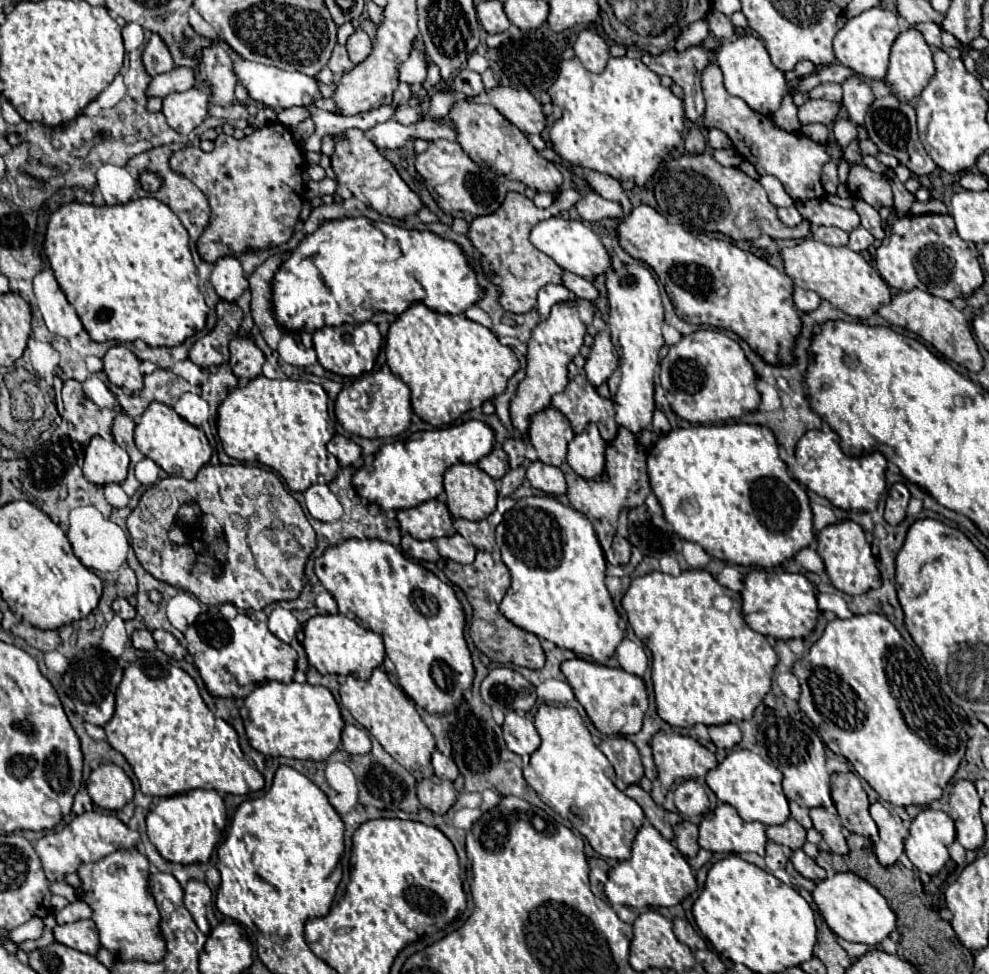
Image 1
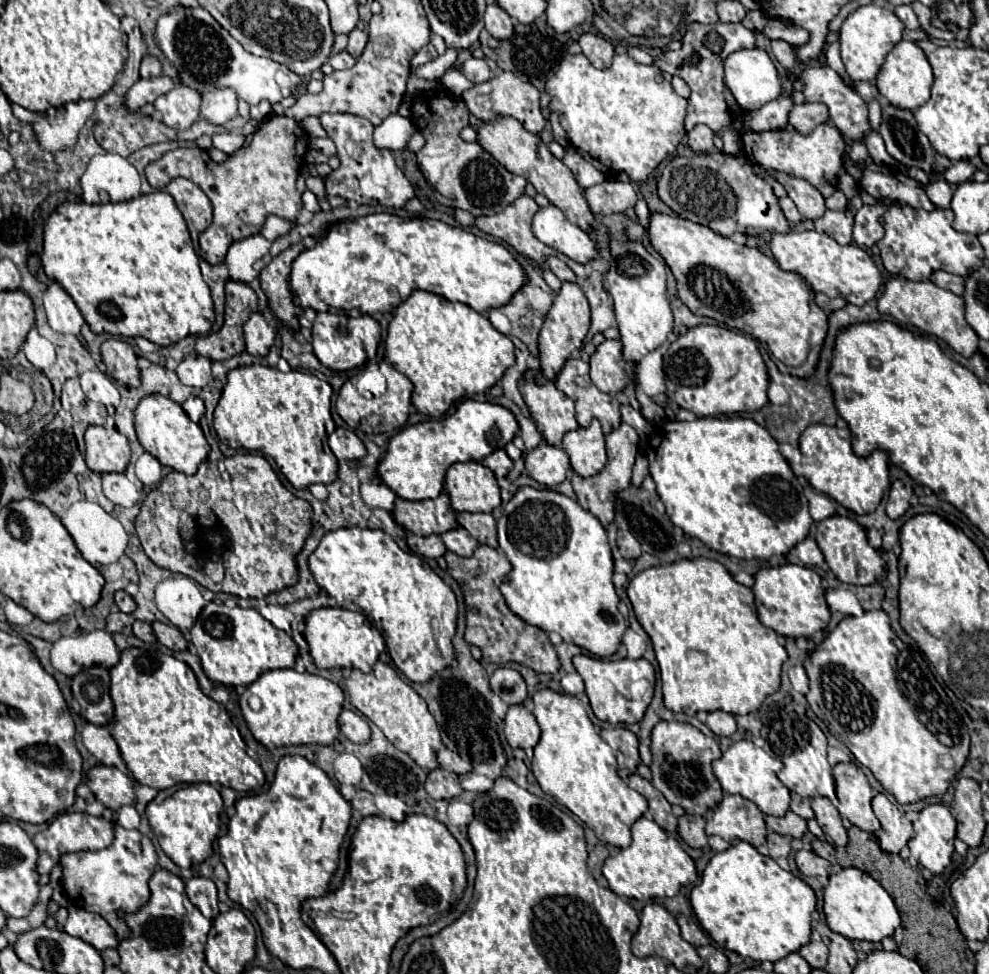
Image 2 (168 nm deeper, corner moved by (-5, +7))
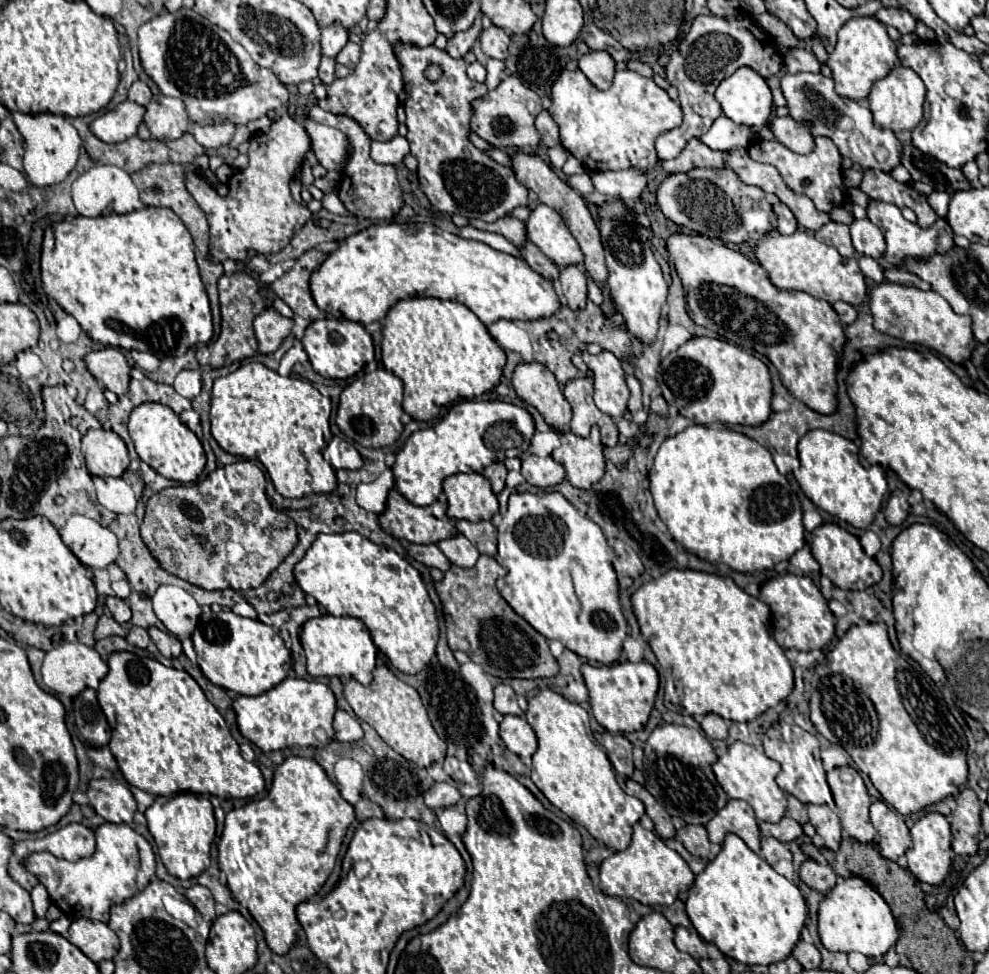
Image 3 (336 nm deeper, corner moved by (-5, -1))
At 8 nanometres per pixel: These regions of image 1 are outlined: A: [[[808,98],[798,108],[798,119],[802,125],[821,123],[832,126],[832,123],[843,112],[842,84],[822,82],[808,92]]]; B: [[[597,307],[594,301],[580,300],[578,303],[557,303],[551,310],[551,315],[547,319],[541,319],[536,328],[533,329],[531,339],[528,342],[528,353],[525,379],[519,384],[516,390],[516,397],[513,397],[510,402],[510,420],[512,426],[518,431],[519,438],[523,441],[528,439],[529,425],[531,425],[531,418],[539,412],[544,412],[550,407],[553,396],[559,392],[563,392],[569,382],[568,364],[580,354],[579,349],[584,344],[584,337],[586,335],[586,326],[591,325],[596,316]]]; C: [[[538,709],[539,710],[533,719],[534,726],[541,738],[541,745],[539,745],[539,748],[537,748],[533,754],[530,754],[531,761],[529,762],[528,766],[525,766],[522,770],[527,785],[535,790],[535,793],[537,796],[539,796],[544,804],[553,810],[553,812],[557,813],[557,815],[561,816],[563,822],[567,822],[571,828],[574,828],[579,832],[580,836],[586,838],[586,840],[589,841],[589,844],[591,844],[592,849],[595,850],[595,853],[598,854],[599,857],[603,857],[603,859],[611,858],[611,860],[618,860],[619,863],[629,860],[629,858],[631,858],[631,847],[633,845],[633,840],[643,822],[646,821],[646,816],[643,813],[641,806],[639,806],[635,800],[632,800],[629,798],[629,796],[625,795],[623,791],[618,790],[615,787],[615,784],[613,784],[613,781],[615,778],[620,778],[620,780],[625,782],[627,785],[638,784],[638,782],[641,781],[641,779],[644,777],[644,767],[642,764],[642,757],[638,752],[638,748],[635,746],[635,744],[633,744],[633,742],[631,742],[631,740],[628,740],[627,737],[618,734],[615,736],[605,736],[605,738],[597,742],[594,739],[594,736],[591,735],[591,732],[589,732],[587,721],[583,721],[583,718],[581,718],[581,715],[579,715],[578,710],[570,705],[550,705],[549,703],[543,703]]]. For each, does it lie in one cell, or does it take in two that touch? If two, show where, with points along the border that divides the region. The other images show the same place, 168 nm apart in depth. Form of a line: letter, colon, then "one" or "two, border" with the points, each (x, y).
A: two, border (808, 98), (823, 97), (829, 100), (841, 101)
B: one
C: two, border (598, 742), (597, 746), (612, 766), (616, 777)

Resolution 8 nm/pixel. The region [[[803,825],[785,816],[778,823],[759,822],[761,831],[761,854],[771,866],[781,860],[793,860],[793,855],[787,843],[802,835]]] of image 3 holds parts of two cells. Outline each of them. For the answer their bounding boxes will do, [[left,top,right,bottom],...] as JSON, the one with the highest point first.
[[759,816,803,843],[761,836,793,866]]

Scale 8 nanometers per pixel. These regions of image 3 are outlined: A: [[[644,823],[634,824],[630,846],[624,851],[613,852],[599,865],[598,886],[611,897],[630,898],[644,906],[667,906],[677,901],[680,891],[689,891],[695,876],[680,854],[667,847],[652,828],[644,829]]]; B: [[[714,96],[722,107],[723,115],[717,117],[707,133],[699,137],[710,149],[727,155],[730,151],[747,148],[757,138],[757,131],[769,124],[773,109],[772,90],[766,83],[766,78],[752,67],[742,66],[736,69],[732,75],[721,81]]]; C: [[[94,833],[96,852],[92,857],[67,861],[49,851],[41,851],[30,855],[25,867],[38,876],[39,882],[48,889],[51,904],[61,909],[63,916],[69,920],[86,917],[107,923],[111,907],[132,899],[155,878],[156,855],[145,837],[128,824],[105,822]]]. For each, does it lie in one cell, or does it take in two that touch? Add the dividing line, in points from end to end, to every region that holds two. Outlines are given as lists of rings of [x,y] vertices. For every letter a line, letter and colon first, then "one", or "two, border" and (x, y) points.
A: one
B: two, border (723, 114), (735, 122), (752, 127), (756, 131)
C: one

